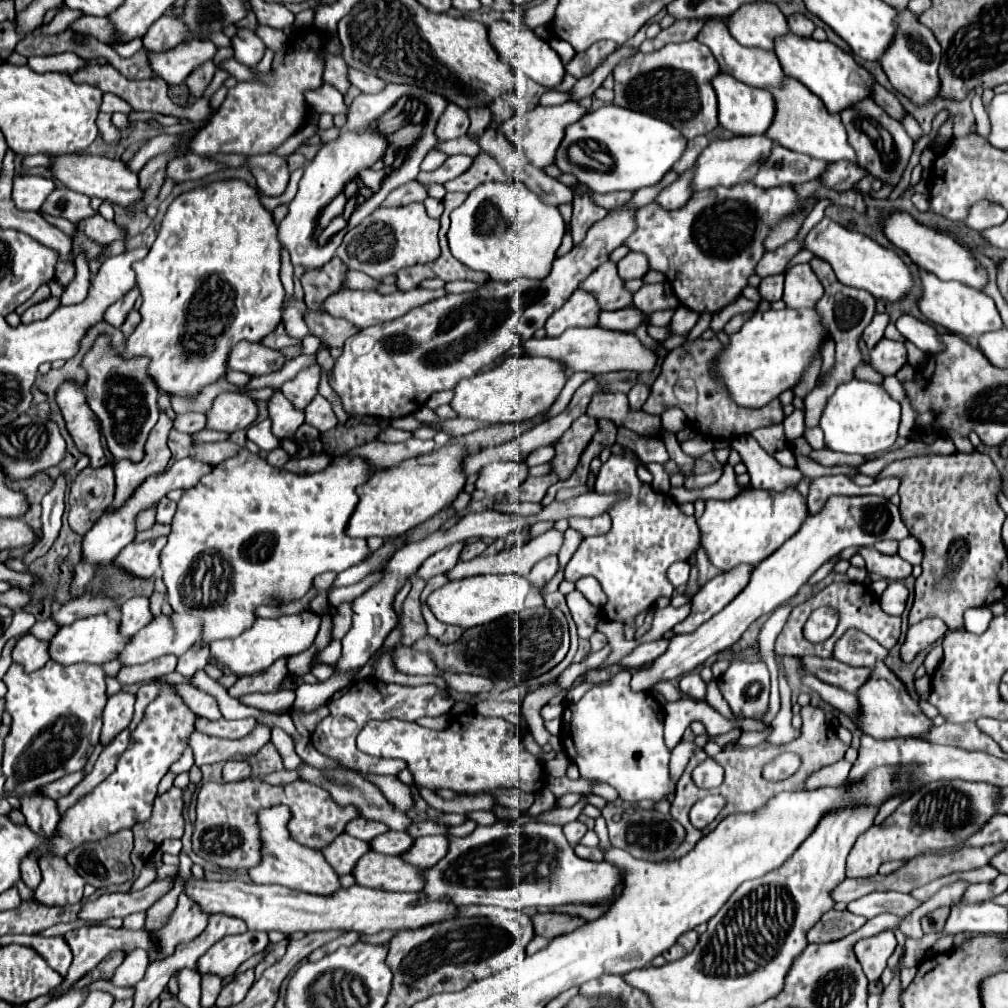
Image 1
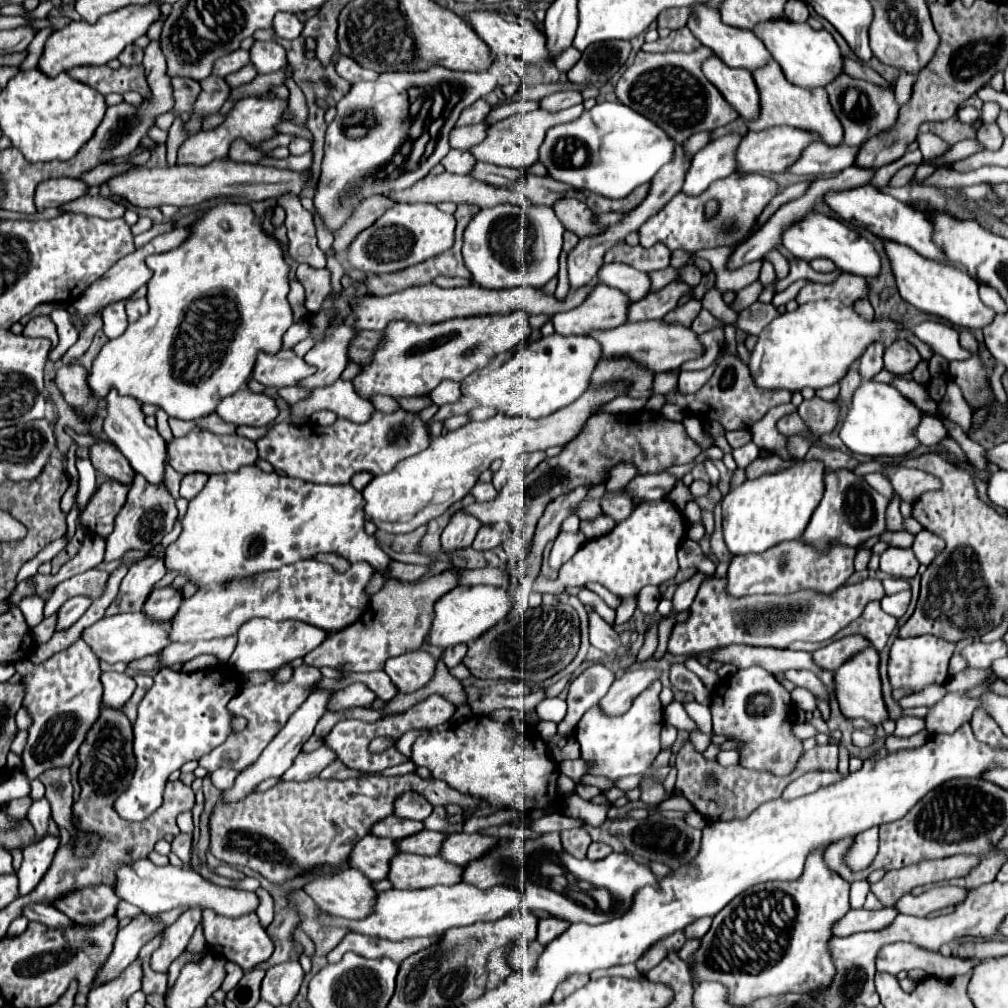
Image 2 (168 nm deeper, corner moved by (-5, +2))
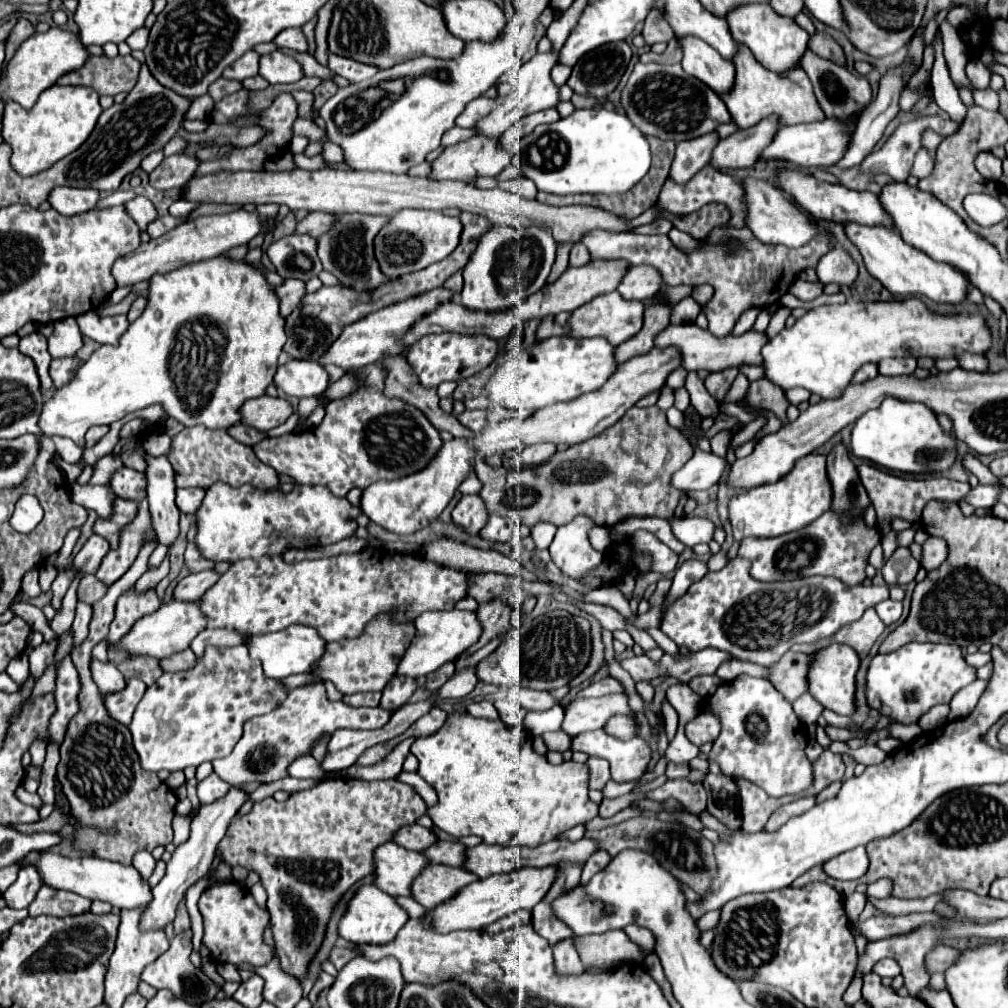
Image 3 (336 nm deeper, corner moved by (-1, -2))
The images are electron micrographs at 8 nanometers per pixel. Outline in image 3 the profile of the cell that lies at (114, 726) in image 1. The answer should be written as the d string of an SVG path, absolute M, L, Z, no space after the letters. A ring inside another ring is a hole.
M92 657L90 671L92 671L92 679L98 685L100 693L114 693L116 689L122 689L122 685L126 685L126 679L112 663L104 663Z

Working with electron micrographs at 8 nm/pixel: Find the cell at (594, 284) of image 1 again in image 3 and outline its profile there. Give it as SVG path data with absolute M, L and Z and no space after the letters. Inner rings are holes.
M638 265L638 267L630 267L628 273L622 277L618 285L618 293L624 299L636 299L648 303L650 297L656 297L662 285L664 283L658 269L650 265Z

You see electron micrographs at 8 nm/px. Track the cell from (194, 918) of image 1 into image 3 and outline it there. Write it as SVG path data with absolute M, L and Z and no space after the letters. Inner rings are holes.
M188 929L188 931L178 933L178 935L170 941L170 949L168 949L166 953L162 953L152 965L148 965L148 967L144 969L142 981L146 981L148 985L152 985L154 989L168 989L168 991L172 991L174 997L184 999L186 1003L192 1003L192 1005L204 1005L204 1003L216 999L220 987L218 987L214 981L206 983L204 973L188 961L190 949L192 949L192 931Z

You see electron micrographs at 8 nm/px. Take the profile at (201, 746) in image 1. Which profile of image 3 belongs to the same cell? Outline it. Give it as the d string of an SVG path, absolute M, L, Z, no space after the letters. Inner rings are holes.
M322 683L290 689L286 705L280 705L268 715L252 717L244 723L242 739L234 745L228 757L214 761L214 771L230 785L274 783L288 777L288 765L302 755L310 755L310 751L322 737L332 737L336 729L380 729L388 723L390 715L390 711L380 707L348 707L344 703L332 703L326 697Z

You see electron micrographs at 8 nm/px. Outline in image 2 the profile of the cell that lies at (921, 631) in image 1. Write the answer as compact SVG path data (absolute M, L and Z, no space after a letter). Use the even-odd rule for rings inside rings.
M920 635L910 639L896 639L890 651L888 675L894 689L910 687L914 693L922 691L928 683L944 683L948 675L948 661L954 653L954 643L936 637L936 635Z

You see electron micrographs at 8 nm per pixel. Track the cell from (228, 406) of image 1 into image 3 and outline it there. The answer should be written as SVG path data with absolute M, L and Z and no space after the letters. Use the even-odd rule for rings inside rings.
M258 397L242 405L242 423L258 431L270 431L282 425L294 413L292 405L284 397Z

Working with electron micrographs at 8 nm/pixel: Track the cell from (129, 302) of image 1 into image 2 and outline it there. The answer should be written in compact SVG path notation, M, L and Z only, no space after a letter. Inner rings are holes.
M118 301L118 303L112 303L104 309L102 313L102 321L104 321L104 333L114 339L118 335L124 333L124 329L128 327L128 321L126 321L126 301Z

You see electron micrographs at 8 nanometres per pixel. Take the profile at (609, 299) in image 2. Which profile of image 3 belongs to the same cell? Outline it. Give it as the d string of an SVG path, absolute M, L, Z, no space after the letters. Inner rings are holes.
M612 291L578 307L568 321L568 327L572 337L606 337L614 347L618 347L620 343L634 337L642 329L642 323L644 323L644 303L626 301L618 291Z

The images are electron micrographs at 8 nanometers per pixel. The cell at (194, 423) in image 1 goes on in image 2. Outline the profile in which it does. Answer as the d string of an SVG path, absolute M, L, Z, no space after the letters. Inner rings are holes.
M210 413L210 415L202 417L202 419L198 419L198 427L200 429L206 429L210 433L218 433L218 435L232 435L236 431L234 425L222 421L216 413Z

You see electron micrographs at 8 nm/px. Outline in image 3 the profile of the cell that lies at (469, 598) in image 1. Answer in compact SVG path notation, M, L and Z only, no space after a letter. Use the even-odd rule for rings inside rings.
M458 609L442 611L442 613L422 613L422 617L418 617L414 621L414 627L416 627L416 635L398 665L398 675L410 677L410 679L430 675L444 663L456 661L470 645L474 645L478 641L480 633L482 633L476 613L458 611Z

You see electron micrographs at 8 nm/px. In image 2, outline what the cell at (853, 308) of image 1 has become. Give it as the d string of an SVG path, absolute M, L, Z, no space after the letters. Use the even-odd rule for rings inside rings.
M840 273L834 283L806 283L796 299L800 305L816 299L838 299L846 307L854 307L854 303L868 297L868 293L870 287L864 277Z

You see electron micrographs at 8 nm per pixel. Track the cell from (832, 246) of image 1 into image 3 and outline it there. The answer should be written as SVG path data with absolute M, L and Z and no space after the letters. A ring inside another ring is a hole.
M744 177L740 183L744 189L746 203L746 227L750 227L762 243L782 243L786 247L800 247L818 233L818 229L808 223L806 215L792 201L788 201L772 183L756 177Z

